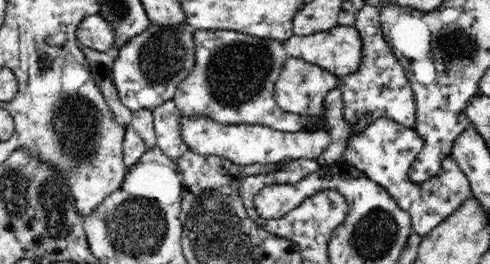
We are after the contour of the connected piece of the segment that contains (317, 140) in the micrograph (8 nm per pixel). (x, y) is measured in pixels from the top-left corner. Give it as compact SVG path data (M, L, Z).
M182 115L180 132L187 147L192 152L204 156L221 156L238 166L250 164L279 164L290 157L290 162L296 159L317 159L328 146L330 135L320 130L300 130L296 132L280 132L262 125L241 124L236 126L221 126L206 119L192 119Z

